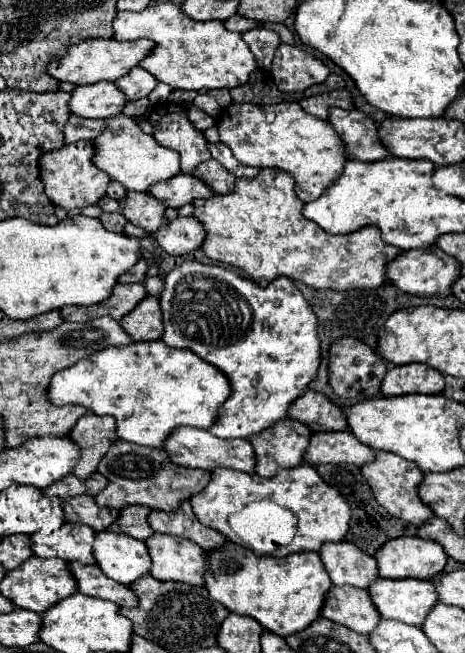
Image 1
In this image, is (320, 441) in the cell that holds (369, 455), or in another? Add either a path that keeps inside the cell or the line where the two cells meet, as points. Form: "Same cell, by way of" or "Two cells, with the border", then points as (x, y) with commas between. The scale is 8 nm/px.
Same cell, by way of (346, 438)

